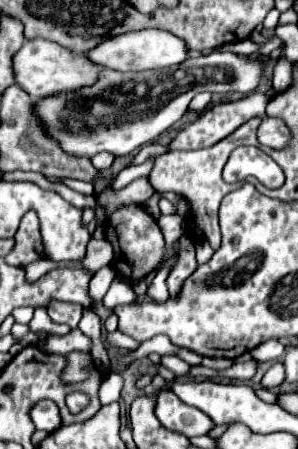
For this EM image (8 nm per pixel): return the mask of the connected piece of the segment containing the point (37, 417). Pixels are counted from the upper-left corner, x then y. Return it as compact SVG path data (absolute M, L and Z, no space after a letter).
M41 401L35 403L33 411L31 411L31 421L35 425L35 429L43 429L47 433L55 431L61 427L61 417L59 417L59 409L53 401Z

